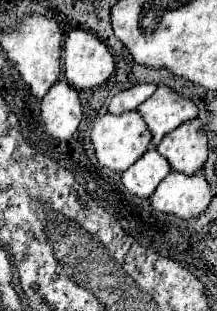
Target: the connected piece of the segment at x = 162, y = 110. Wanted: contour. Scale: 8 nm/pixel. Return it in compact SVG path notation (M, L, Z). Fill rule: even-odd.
M160 84L156 92L138 106L138 112L154 136L152 146L158 146L166 132L198 116L198 108L190 98L180 96L164 84Z

